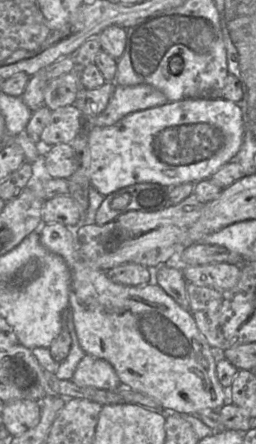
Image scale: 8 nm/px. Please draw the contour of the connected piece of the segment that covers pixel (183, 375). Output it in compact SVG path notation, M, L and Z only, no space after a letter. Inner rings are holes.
M42 224L40 242L50 252L61 256L71 272L69 307L78 342L86 355L106 360L114 368L123 387L154 398L164 409L196 415L204 409L219 410L226 404L226 392L217 377L217 361L200 333L190 311L182 308L159 285L125 286L111 281L105 271L93 268L82 256L74 229L63 224Z

